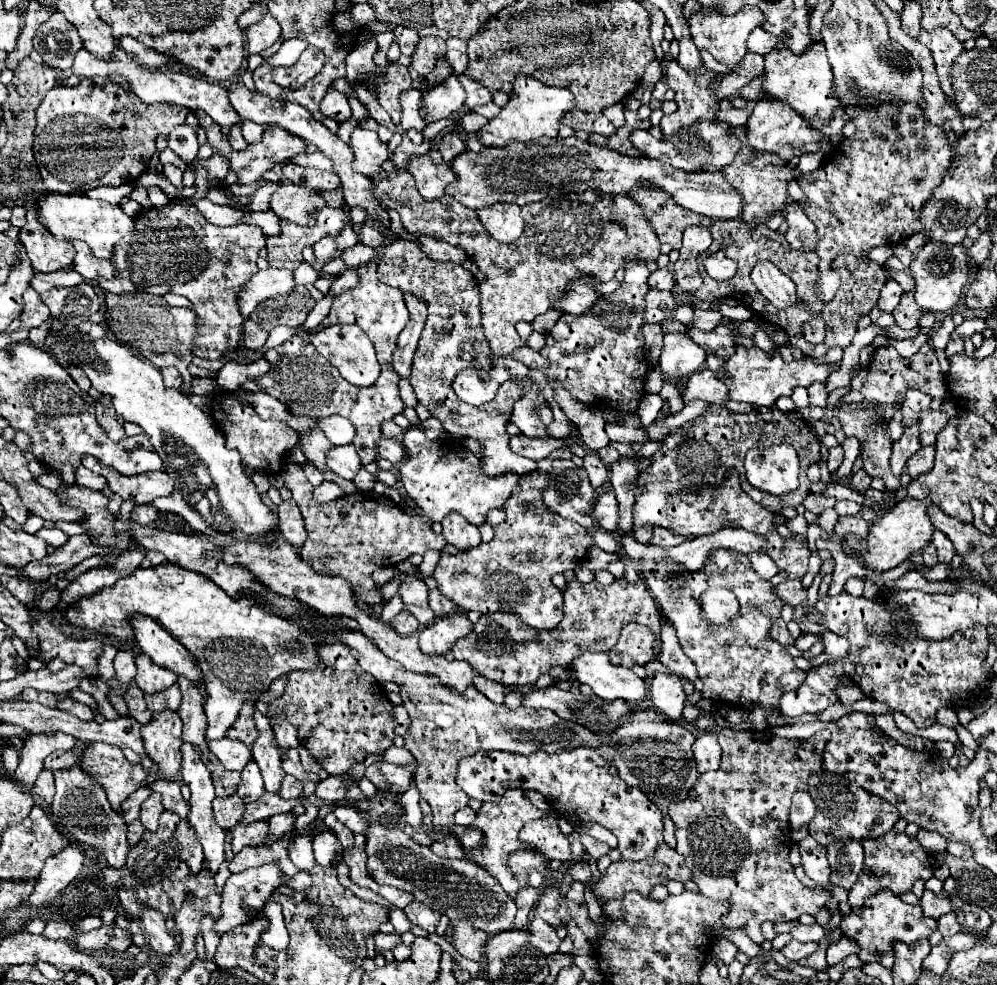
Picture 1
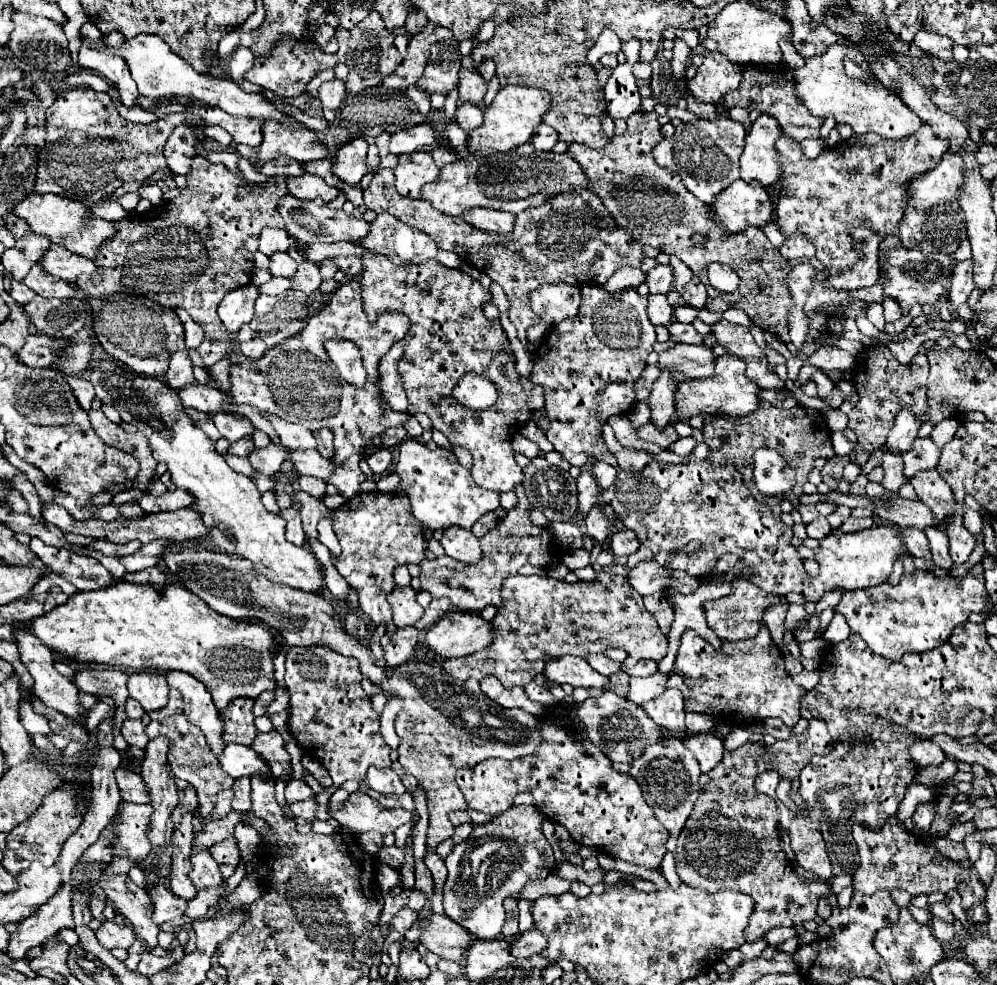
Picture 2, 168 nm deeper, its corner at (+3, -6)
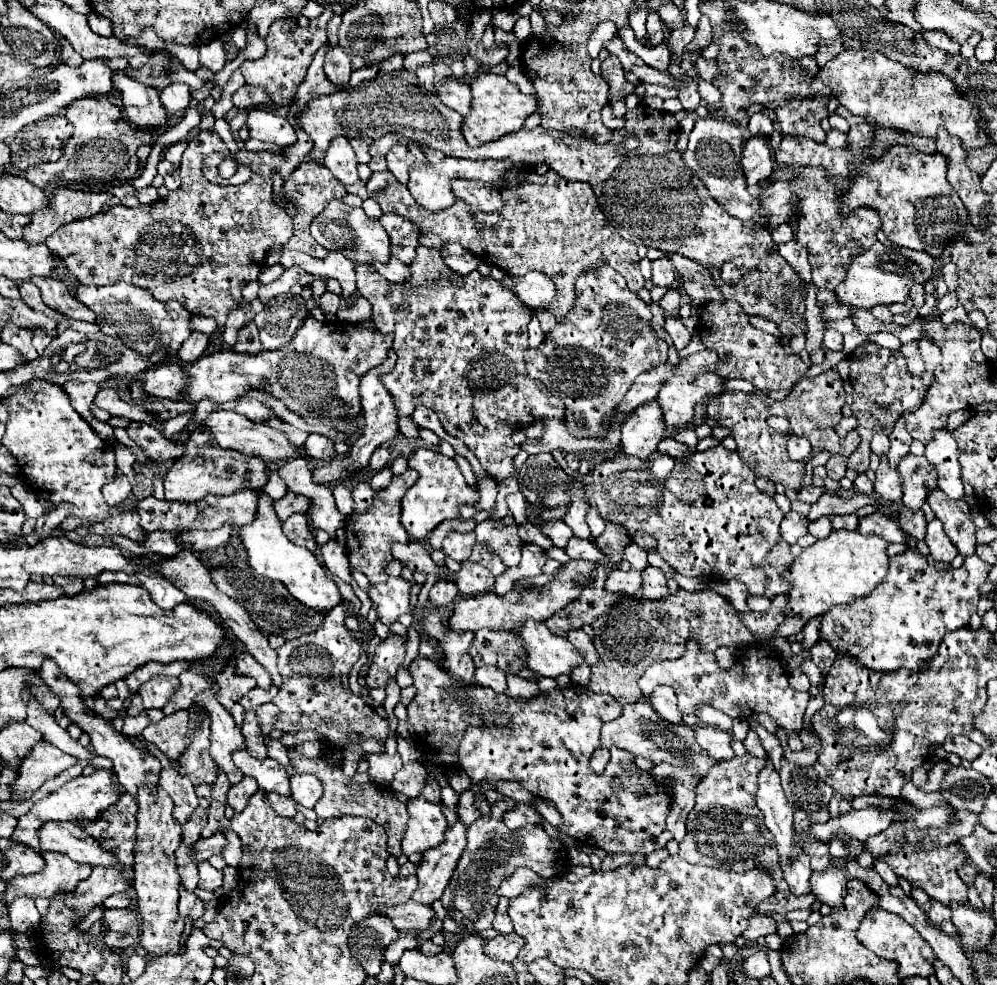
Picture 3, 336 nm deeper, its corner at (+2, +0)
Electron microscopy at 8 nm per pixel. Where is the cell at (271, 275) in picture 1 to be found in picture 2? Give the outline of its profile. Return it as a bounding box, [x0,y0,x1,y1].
[218,282,258,332]

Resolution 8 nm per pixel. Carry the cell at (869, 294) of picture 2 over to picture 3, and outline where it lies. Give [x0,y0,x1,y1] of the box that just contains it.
[823,328,843,351]

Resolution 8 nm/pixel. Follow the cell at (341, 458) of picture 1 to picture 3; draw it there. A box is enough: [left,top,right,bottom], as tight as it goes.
[187,410,299,464]

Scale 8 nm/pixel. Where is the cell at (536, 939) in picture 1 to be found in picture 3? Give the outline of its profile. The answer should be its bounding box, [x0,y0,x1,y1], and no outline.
[485,932,523,962]

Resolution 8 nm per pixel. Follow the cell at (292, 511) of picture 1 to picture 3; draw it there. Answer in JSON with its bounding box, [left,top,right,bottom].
[283,514,319,554]

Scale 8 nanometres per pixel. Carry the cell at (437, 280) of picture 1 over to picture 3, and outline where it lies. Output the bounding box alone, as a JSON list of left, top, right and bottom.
[355,246,565,480]

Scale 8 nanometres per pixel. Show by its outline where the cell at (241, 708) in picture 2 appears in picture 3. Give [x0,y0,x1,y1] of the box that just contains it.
[215,666,255,726]

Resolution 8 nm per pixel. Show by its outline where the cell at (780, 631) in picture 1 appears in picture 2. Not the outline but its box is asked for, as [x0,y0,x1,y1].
[762,606,788,646]

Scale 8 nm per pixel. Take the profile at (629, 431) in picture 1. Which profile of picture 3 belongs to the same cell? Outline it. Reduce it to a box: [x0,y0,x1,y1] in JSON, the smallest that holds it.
[673,428,697,448]

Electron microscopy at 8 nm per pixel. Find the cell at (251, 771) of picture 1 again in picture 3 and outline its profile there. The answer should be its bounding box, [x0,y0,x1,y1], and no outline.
[227,776,257,812]

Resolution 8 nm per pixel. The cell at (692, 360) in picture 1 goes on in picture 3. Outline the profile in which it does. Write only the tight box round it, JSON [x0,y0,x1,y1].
[621,400,665,460]

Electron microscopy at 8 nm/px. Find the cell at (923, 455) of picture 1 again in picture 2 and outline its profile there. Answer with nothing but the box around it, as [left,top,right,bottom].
[910,470,954,526]

